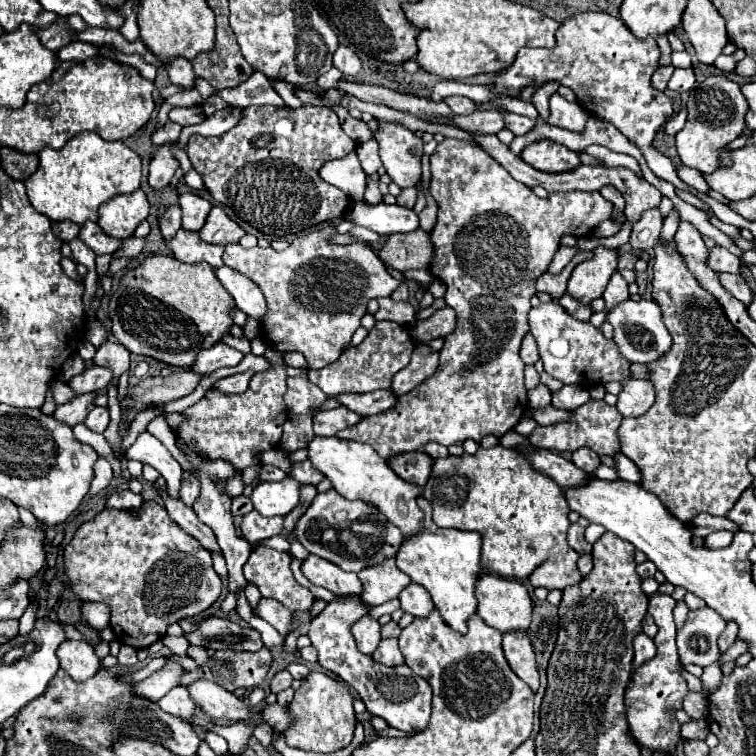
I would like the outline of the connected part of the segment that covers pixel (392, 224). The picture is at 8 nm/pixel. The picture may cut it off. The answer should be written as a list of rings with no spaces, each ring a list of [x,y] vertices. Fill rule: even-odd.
[[[355,201],[349,207],[349,217],[345,217],[337,225],[337,233],[349,233],[353,225],[367,227],[379,235],[391,235],[391,233],[411,233],[419,229],[419,217],[413,209],[405,209],[399,205],[367,205],[363,201]]]

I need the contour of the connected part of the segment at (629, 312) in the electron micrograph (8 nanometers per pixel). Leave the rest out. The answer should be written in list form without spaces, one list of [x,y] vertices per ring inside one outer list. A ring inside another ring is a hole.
[[[623,301],[621,305],[617,305],[607,321],[613,325],[615,329],[615,343],[619,347],[619,351],[623,353],[625,359],[629,359],[631,363],[643,363],[649,365],[653,361],[657,361],[661,355],[665,355],[671,347],[671,337],[669,331],[661,319],[661,309],[657,307],[655,301]]]

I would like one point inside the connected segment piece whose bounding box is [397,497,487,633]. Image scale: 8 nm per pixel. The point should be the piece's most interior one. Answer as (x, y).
(447, 562)

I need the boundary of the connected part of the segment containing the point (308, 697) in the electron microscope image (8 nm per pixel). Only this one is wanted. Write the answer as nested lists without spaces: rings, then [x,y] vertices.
[[[311,671],[309,677],[301,681],[301,687],[295,691],[295,697],[289,705],[289,713],[295,719],[295,723],[285,731],[289,747],[299,747],[303,751],[331,753],[347,747],[353,739],[355,731],[353,695],[343,683],[325,673]]]

